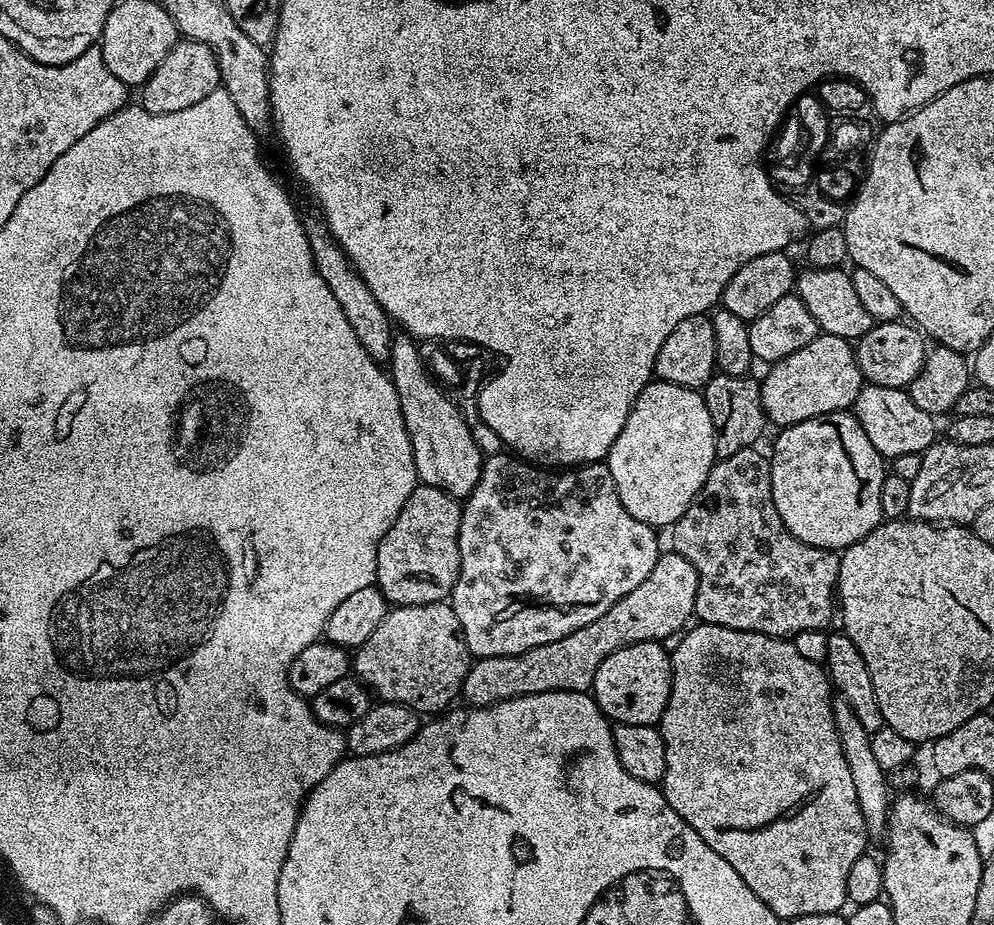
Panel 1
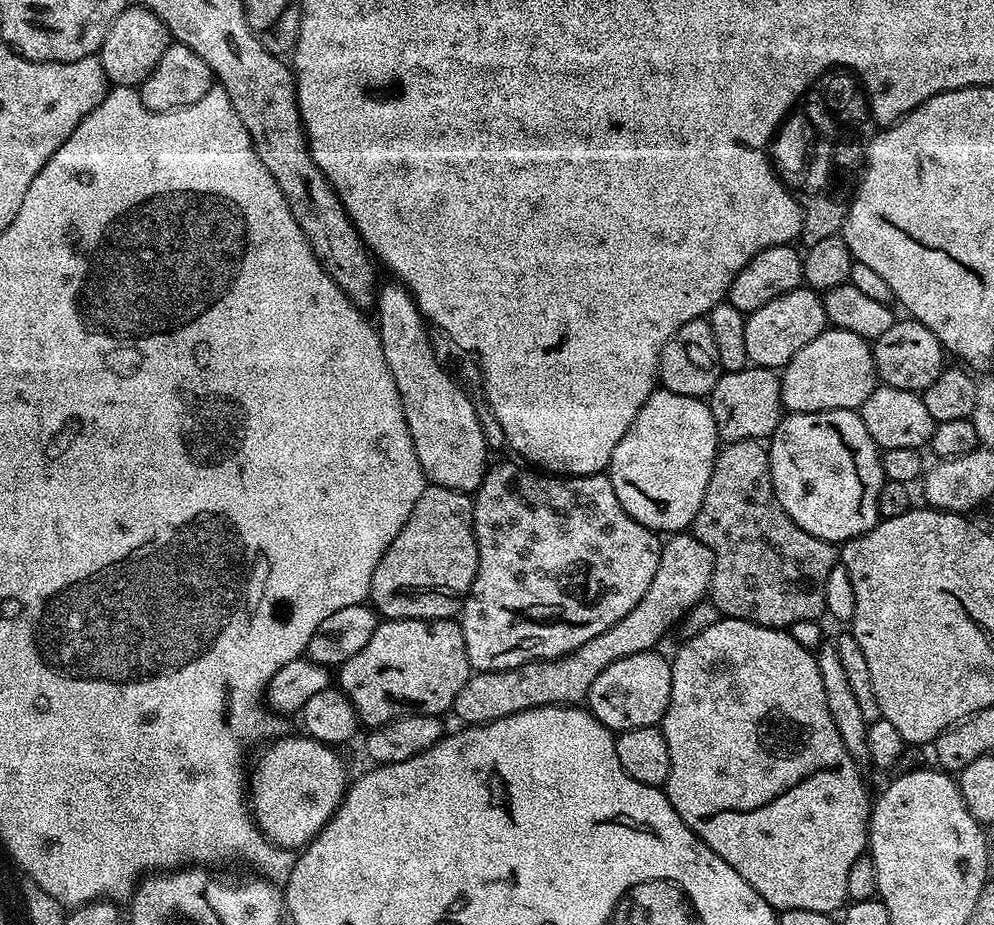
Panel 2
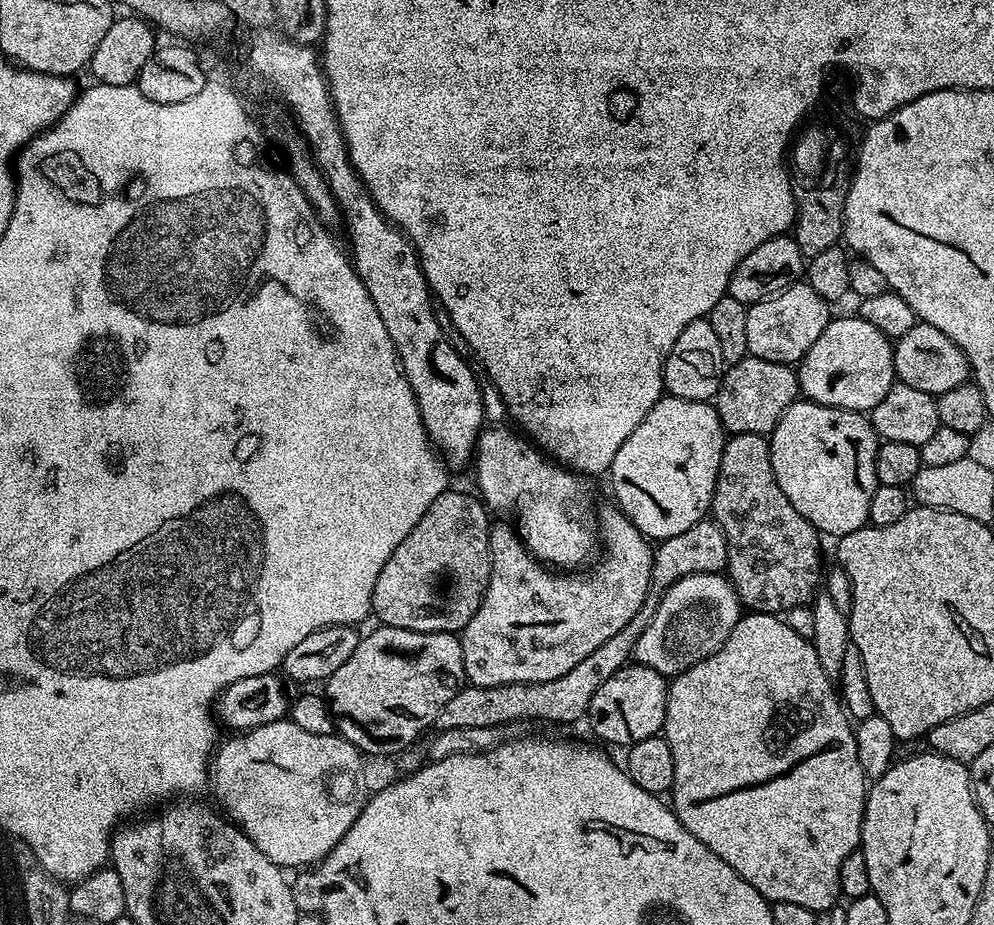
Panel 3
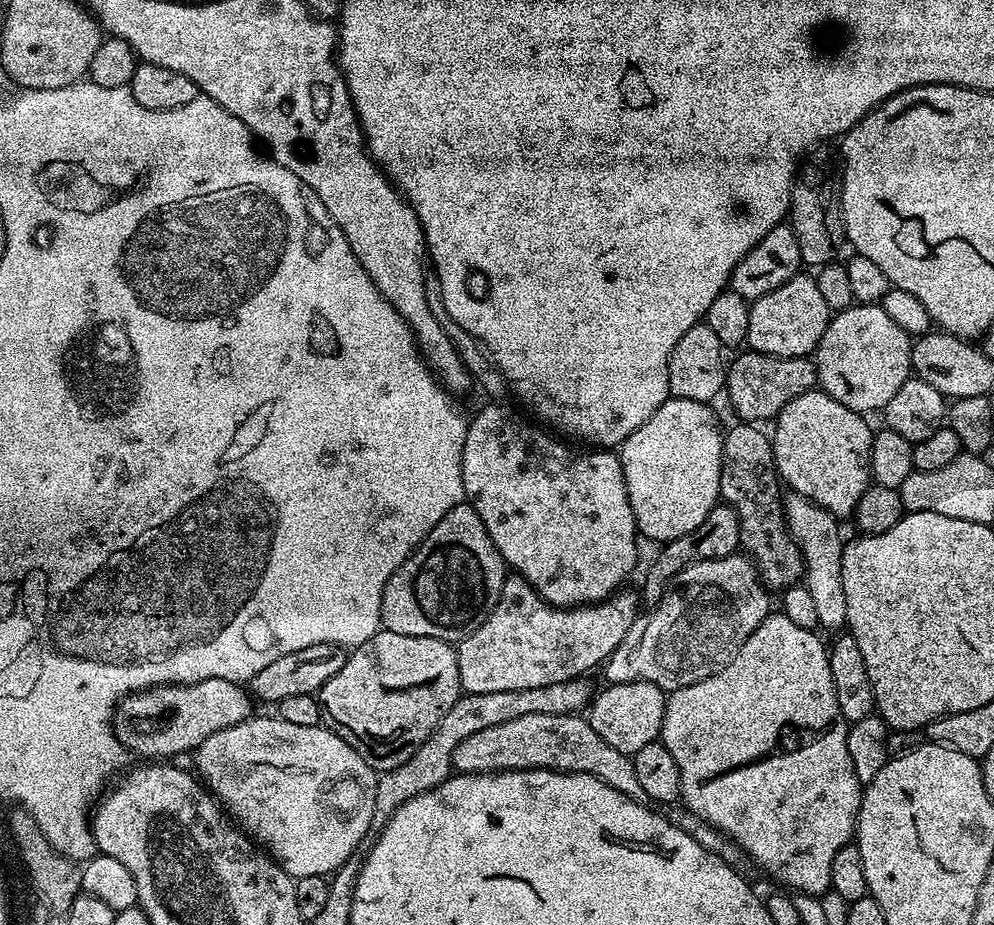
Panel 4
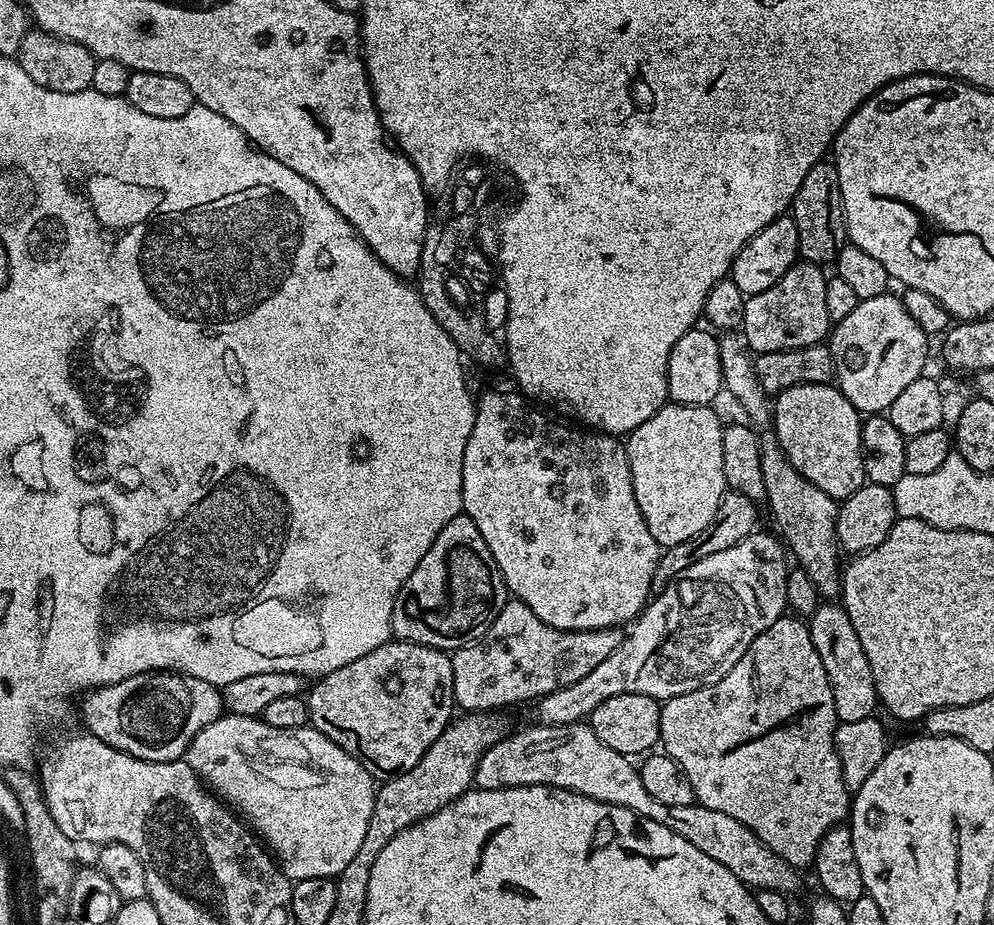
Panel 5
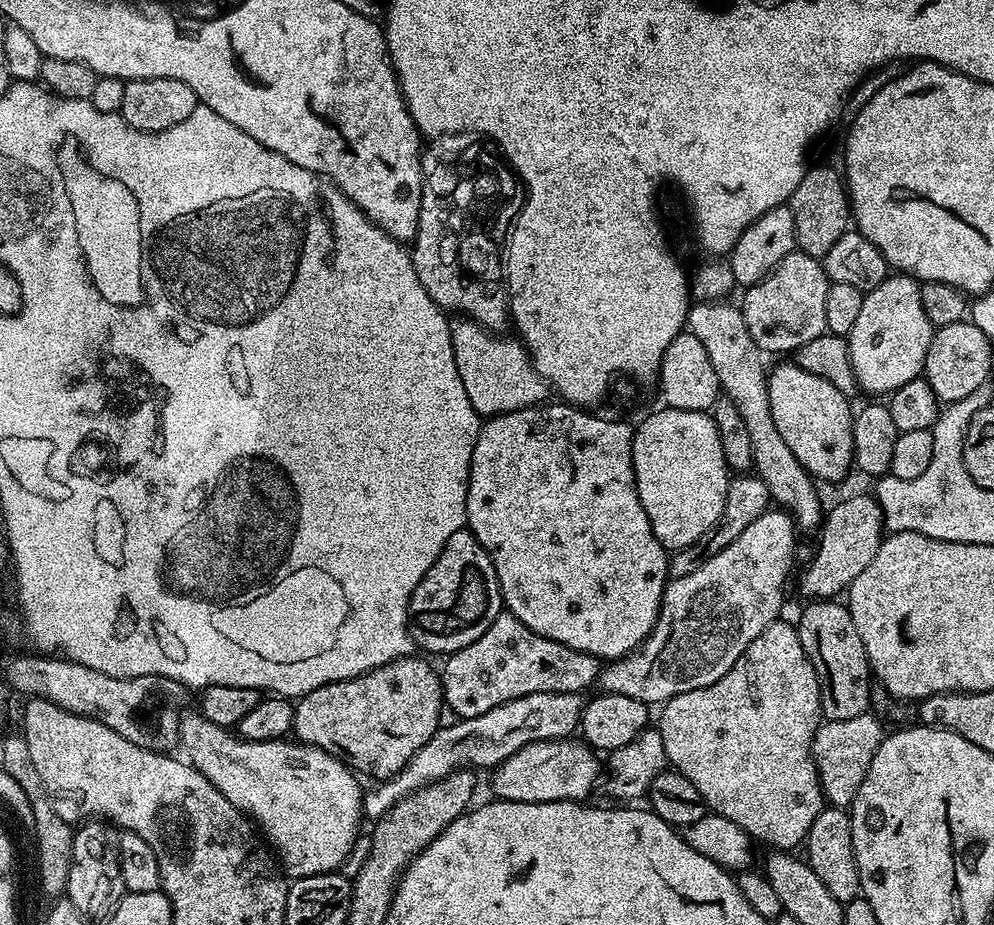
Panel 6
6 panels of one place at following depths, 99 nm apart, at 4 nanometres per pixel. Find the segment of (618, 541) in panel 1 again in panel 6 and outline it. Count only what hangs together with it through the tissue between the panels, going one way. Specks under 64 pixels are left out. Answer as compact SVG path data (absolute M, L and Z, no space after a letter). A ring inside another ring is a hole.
M501 611L494 622L470 646L451 653L442 668L444 685L444 703L453 717L465 720L478 714L486 714L486 710L494 710L494 706L502 706L502 702L510 702L514 698L522 698L526 694L539 692L579 692L583 693L592 683L602 676L602 661L596 656L574 650L570 646L562 646L562 642L554 642L550 638L542 638L527 628L514 614Z

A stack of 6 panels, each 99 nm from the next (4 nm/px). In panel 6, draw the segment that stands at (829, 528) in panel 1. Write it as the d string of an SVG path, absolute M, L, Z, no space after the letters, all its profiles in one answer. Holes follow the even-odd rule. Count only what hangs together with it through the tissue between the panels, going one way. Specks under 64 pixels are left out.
M789 362L774 367L768 373L770 414L774 414L774 426L782 433L786 446L790 446L794 458L802 462L809 476L817 481L841 481L854 468L852 451L854 434L849 397L843 396L826 378L810 374L799 364Z

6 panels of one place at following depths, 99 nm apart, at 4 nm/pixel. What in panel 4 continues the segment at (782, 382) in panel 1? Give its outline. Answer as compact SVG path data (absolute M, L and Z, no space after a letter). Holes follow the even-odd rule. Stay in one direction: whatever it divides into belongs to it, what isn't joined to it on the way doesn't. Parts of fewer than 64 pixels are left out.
M858 304L837 311L828 321L826 334L822 334L822 342L816 347L816 382L819 391L825 392L830 398L842 402L850 410L861 414L869 414L875 410L883 410L886 402L898 394L898 390L913 375L912 346L913 337L908 335L880 304Z

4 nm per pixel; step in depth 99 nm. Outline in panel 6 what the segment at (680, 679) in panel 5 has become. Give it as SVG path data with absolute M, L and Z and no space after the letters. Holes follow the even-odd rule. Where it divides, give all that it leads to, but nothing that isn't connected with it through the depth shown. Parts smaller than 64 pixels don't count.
M783 510L763 512L757 520L750 522L750 526L746 526L746 530L742 530L742 534L738 534L738 538L734 538L734 542L730 542L730 546L726 546L718 554L714 554L714 558L702 562L702 566L698 566L698 570L694 570L694 574L686 574L686 578L677 580L669 579L668 585L664 587L660 617L656 620L656 625L652 627L650 634L641 642L639 648L635 648L621 660L611 661L603 669L603 691L622 694L626 698L638 698L638 702L649 706L660 706L664 701L674 698L678 694L686 694L686 690L698 690L718 682L718 678L722 678L722 674L729 672L734 666L734 662L738 662L738 658L742 658L746 646L750 646L750 642L754 642L754 638L758 638L758 634L762 634L762 630L766 630L766 626L770 626L781 615L780 607L784 604L784 583L787 582L788 571L792 568L792 555L796 552L796 536L798 537L796 522L789 513ZM539 692L502 702L502 706L494 706L494 710L486 710L486 714L474 718L456 718L451 721L453 724L445 723L398 775L379 781L373 792L363 793L363 815L368 818L384 816L403 796L446 778L451 772L491 770L510 758L510 754L518 754L522 746L530 746L530 742L571 737L579 729L585 703L585 697L579 692Z

